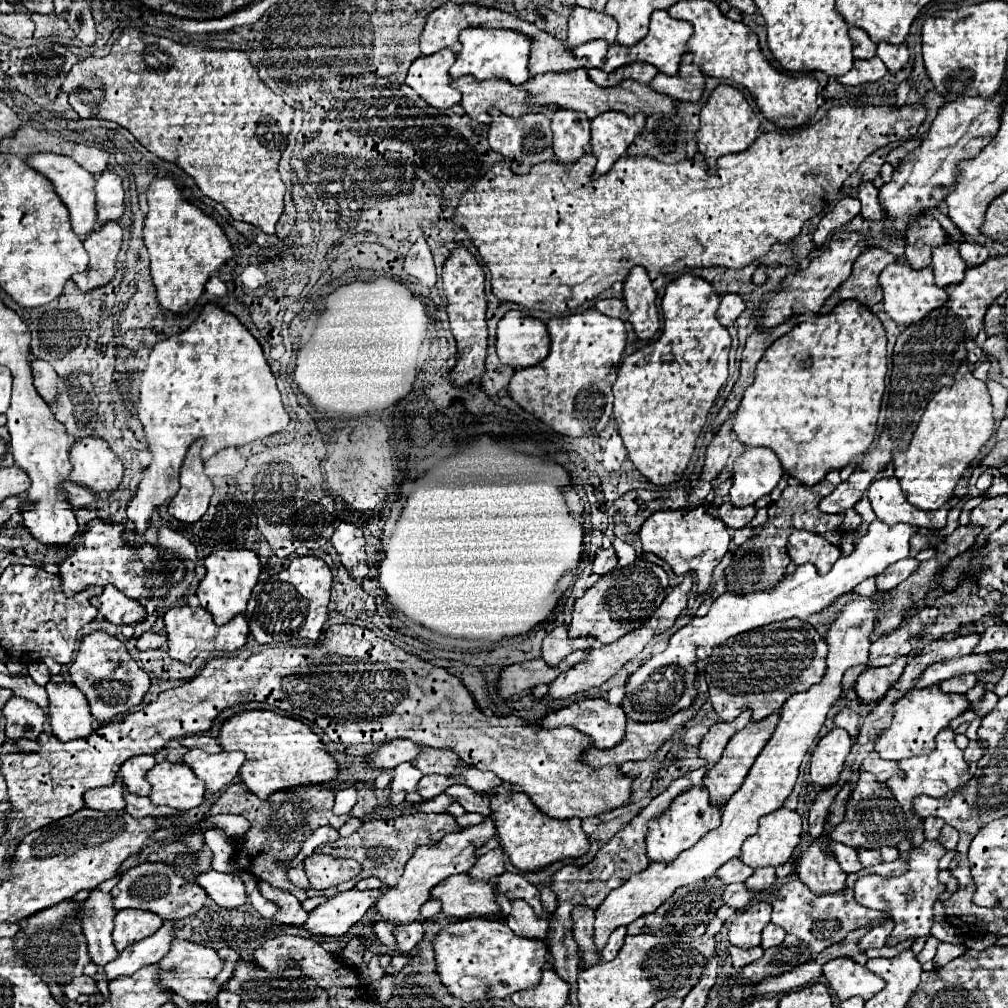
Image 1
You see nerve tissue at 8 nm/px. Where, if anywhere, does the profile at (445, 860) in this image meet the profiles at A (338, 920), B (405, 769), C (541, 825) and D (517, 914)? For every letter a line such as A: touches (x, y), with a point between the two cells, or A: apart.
A: touches (377, 898)
B: apart
C: touches (494, 825)
D: apart

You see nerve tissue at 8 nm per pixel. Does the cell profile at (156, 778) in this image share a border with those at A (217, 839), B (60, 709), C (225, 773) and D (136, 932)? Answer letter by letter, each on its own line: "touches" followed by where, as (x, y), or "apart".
A: apart
B: apart
C: touches (195, 774)
D: apart

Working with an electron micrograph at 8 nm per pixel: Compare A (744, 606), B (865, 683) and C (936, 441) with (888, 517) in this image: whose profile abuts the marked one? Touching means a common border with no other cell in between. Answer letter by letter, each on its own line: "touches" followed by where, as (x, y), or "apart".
A: touches (896, 523)
B: apart
C: touches (913, 504)

